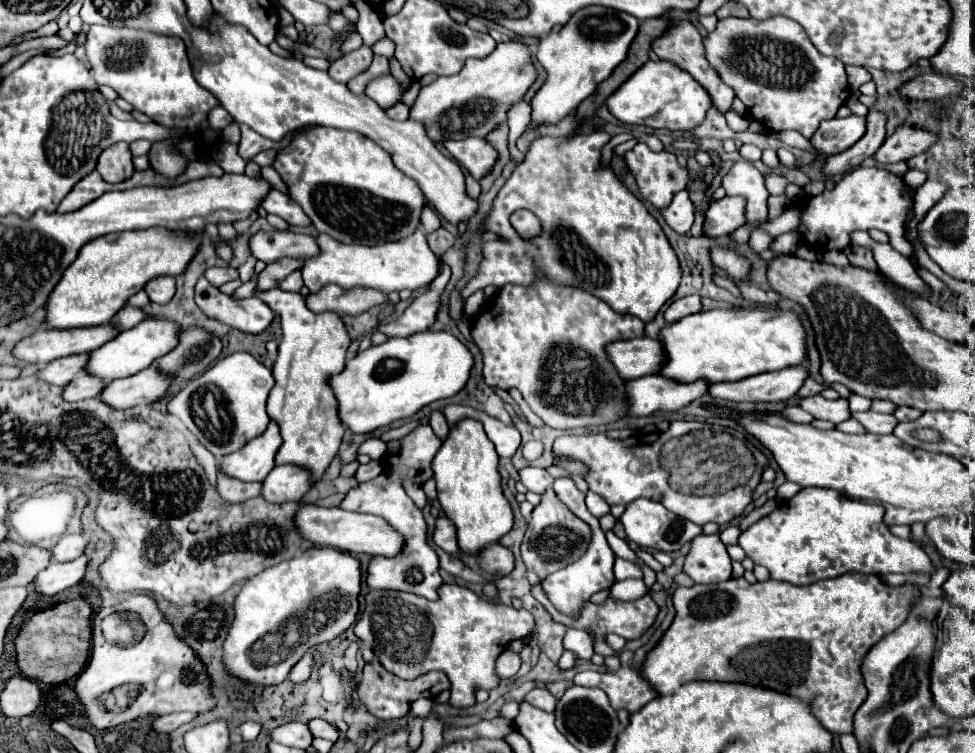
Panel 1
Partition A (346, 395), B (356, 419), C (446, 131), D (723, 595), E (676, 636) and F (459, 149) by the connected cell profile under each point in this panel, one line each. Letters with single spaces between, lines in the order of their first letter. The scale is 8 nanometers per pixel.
A B
C
D E
F

